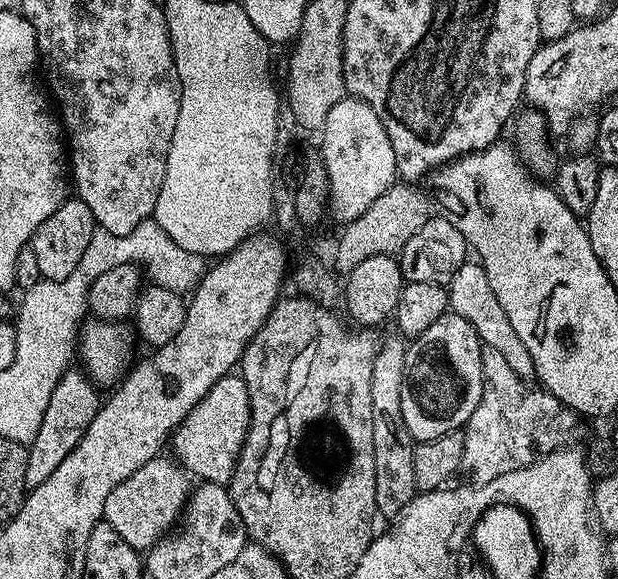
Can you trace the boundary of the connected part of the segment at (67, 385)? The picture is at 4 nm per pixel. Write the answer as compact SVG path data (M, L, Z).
M68 369L63 372L63 378L50 398L41 429L37 429L37 437L28 446L29 466L26 468L25 478L28 488L49 481L50 475L57 473L57 465L61 465L61 461L65 461L65 457L73 453L81 437L85 437L85 429L89 429L89 421L97 417L101 406L100 388L91 382L86 370L78 370Z

